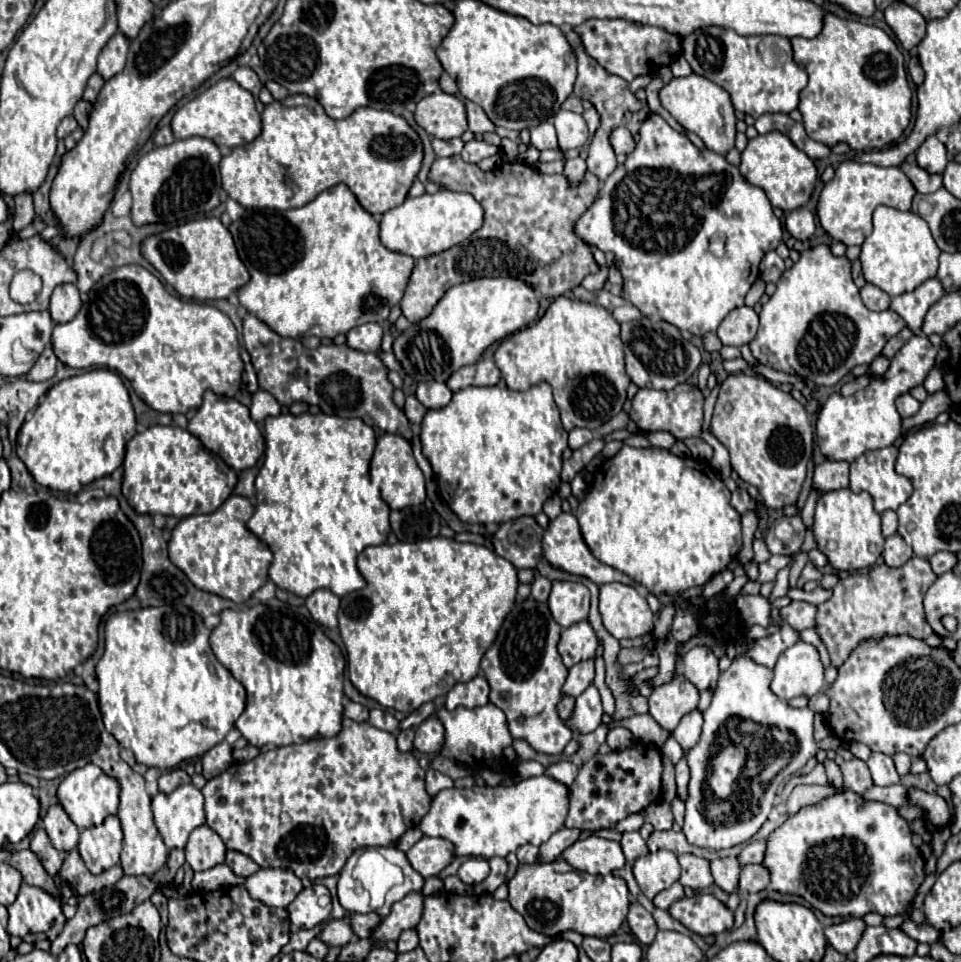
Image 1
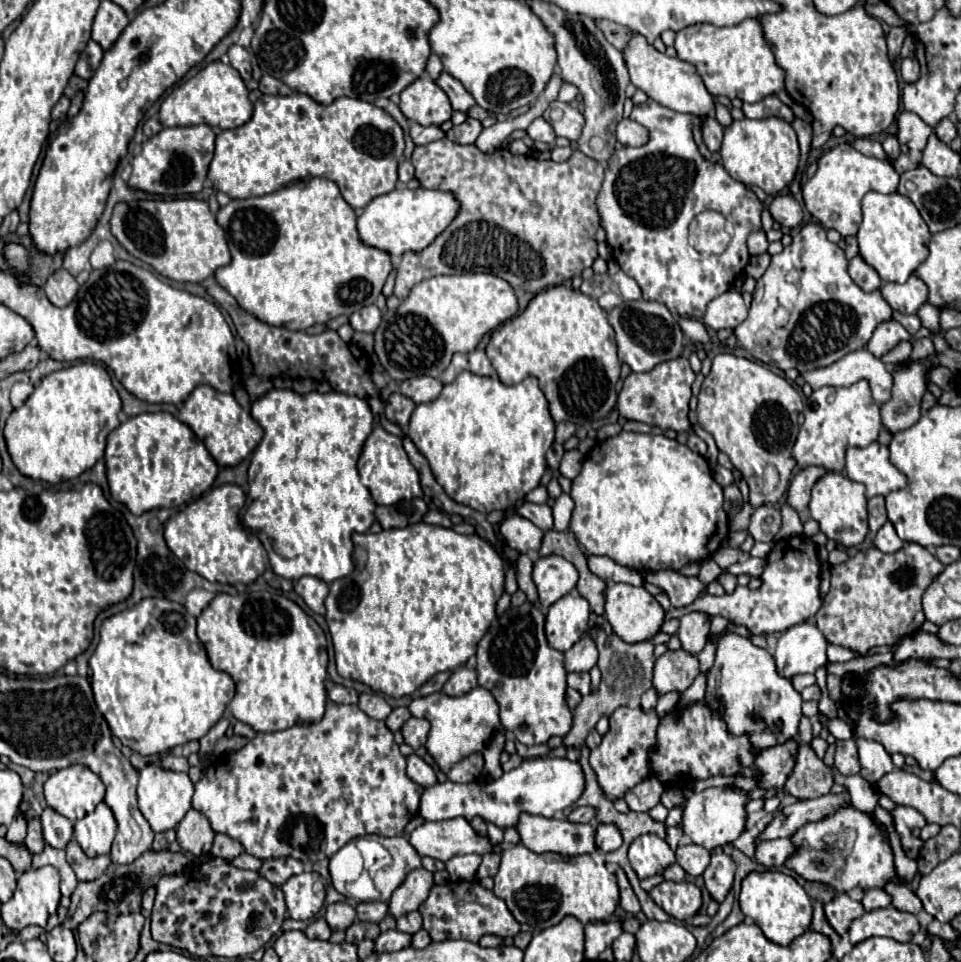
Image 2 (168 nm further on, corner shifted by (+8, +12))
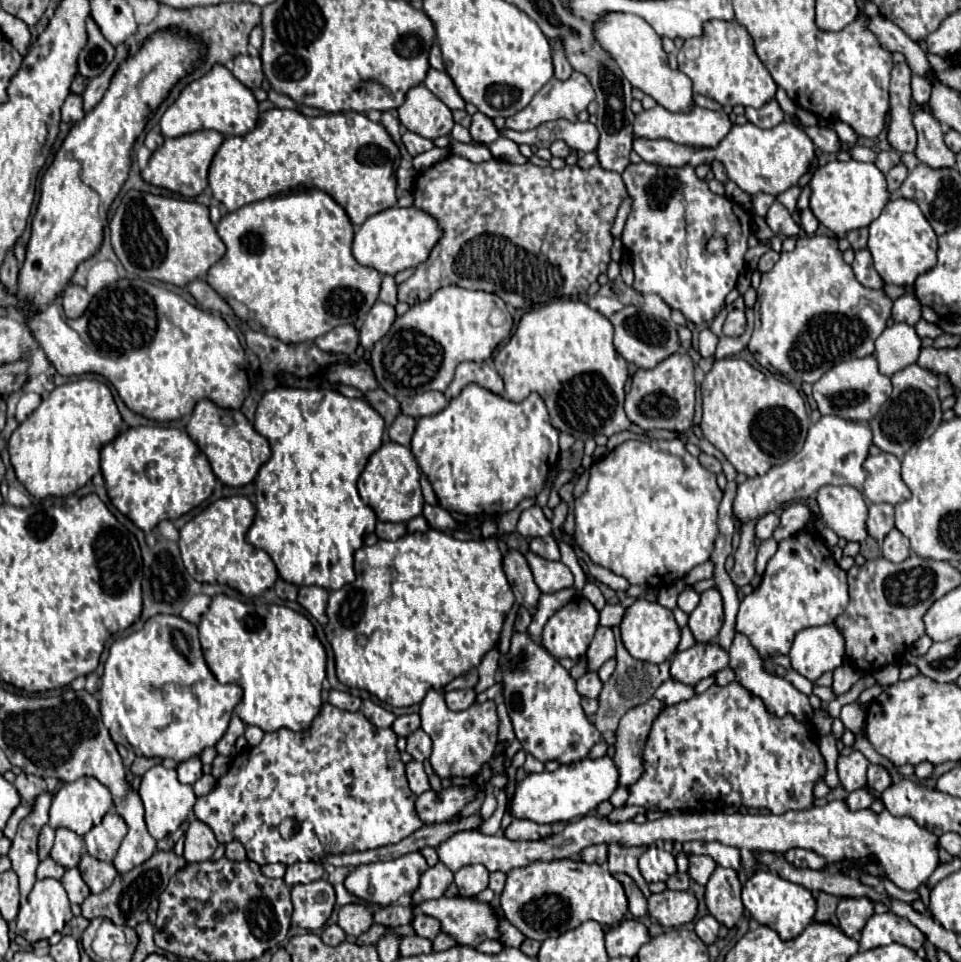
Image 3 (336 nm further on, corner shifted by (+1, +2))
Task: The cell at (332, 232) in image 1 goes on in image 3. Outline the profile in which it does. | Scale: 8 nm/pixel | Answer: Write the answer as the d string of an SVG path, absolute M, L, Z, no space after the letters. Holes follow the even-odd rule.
M311 189L299 195L269 197L249 203L225 215L217 233L227 245L225 257L209 269L207 283L233 307L235 315L247 321L253 331L263 331L283 343L313 341L337 325L353 325L377 303L383 275L373 267L363 267L351 253L353 223L331 195Z

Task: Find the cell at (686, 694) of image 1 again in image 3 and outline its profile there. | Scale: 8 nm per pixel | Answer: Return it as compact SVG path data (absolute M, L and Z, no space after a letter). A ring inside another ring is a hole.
M697 643L695 647L677 653L671 659L671 677L683 685L695 687L701 679L711 677L719 669L727 667L729 655L715 643Z

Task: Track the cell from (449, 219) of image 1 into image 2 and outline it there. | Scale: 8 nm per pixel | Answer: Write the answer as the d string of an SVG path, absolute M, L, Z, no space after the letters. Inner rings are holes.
M394 189L372 199L358 217L360 241L368 247L386 251L390 257L400 257L406 251L422 251L428 247L456 217L460 203L448 191L432 189Z

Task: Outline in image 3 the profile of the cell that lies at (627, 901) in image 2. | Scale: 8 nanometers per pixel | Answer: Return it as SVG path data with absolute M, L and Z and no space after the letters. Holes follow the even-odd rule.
M617 873L615 879L619 879L621 885L625 887L625 895L627 895L627 899L629 899L629 911L633 913L633 917L635 917L635 919L645 917L645 915L647 915L647 899L643 897L643 893L641 893L639 887L635 885L635 881L633 881L629 875L625 875L625 873Z

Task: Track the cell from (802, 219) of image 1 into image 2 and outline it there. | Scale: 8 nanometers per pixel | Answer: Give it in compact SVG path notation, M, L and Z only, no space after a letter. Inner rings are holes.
M776 195L770 203L770 213L782 227L792 229L802 223L802 207L792 195Z

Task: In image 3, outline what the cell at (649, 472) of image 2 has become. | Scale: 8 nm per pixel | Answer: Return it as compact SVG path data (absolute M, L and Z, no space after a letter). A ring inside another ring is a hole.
M631 439L631 441L625 441L625 443L621 443L619 447L615 447L605 459L599 459L599 461L595 461L595 463L591 465L587 491L585 491L581 497L575 499L575 541L577 541L577 545L591 557L591 561L593 561L595 565L601 565L601 567L611 569L613 573L625 577L631 585L645 585L645 587L651 587L651 589L661 589L661 587L665 587L665 585L673 585L677 579L683 579L693 567L705 563L705 561L711 557L715 539L717 539L717 535L719 535L717 509L719 509L721 497L723 497L723 491L721 491L719 485L717 485L715 473L703 469L701 463L699 463L699 459L693 457L691 453L687 453L685 443L683 443L681 439L651 441L651 443L643 443L643 441Z

